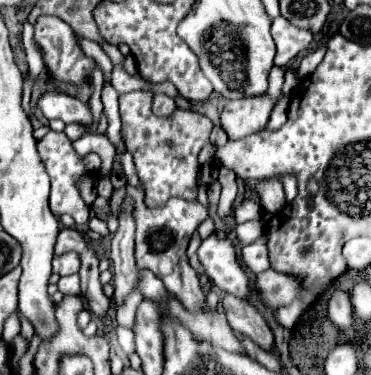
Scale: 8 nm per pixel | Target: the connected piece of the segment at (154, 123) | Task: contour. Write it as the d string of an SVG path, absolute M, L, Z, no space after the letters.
M130 92L120 96L120 116L122 116L122 138L126 144L126 150L134 156L134 164L138 170L140 180L144 182L146 188L146 202L148 206L164 204L170 196L180 196L184 200L196 200L198 190L196 190L196 174L198 174L198 152L208 144L210 136L206 136L206 142L202 136L192 136L192 112L178 110L168 118L154 116L152 114L152 92Z

